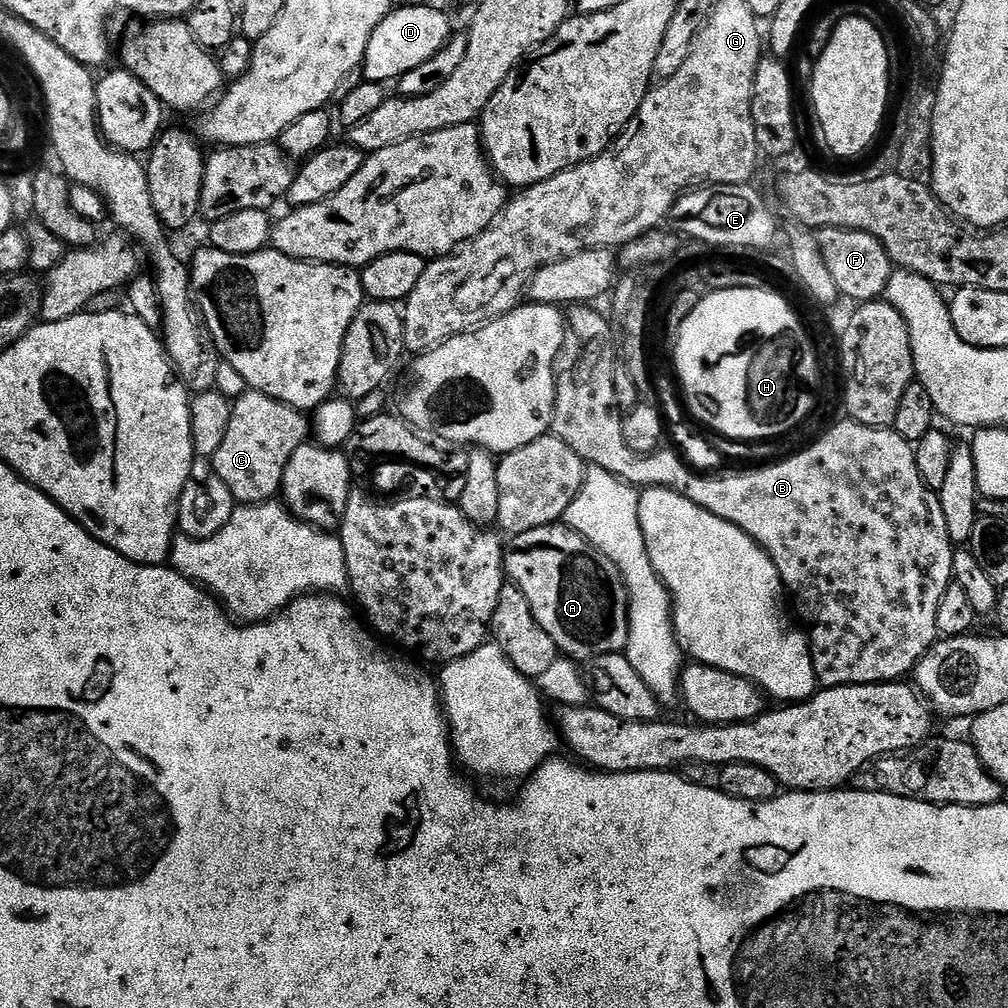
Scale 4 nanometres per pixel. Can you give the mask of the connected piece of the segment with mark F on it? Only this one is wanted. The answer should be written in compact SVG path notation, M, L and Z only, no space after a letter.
M822 228L815 233L815 237L841 297L849 296L855 302L867 302L881 299L887 293L894 265L874 234L845 228Z

